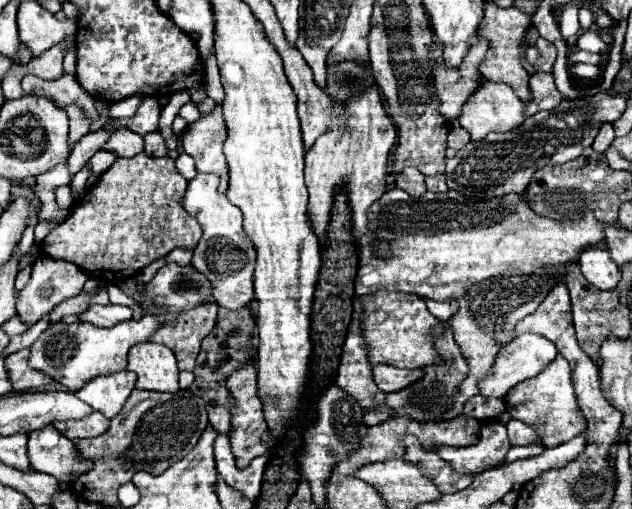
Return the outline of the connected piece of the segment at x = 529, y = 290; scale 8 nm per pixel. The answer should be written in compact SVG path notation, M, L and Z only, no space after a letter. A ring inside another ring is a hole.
M391 188L383 194L379 202L375 202L369 210L369 226L385 238L393 250L393 258L383 260L369 250L369 238L361 238L359 248L359 272L355 278L355 290L359 296L371 294L375 290L397 290L407 294L417 294L421 298L433 300L455 300L459 304L457 314L449 320L453 330L455 342L461 348L463 358L469 364L467 378L459 385L455 394L455 408L445 414L445 418L455 418L463 412L463 406L469 398L479 394L479 382L491 374L497 348L503 342L511 340L511 332L515 324L533 314L537 306L545 300L553 286L565 282L567 264L575 262L579 254L591 246L605 242L605 222L597 220L593 210L587 210L581 220L551 220L547 216L535 214L523 194L505 194L501 198L489 200L475 200L465 198L457 192L447 194L433 194L425 192L423 196L415 198L405 190Z

